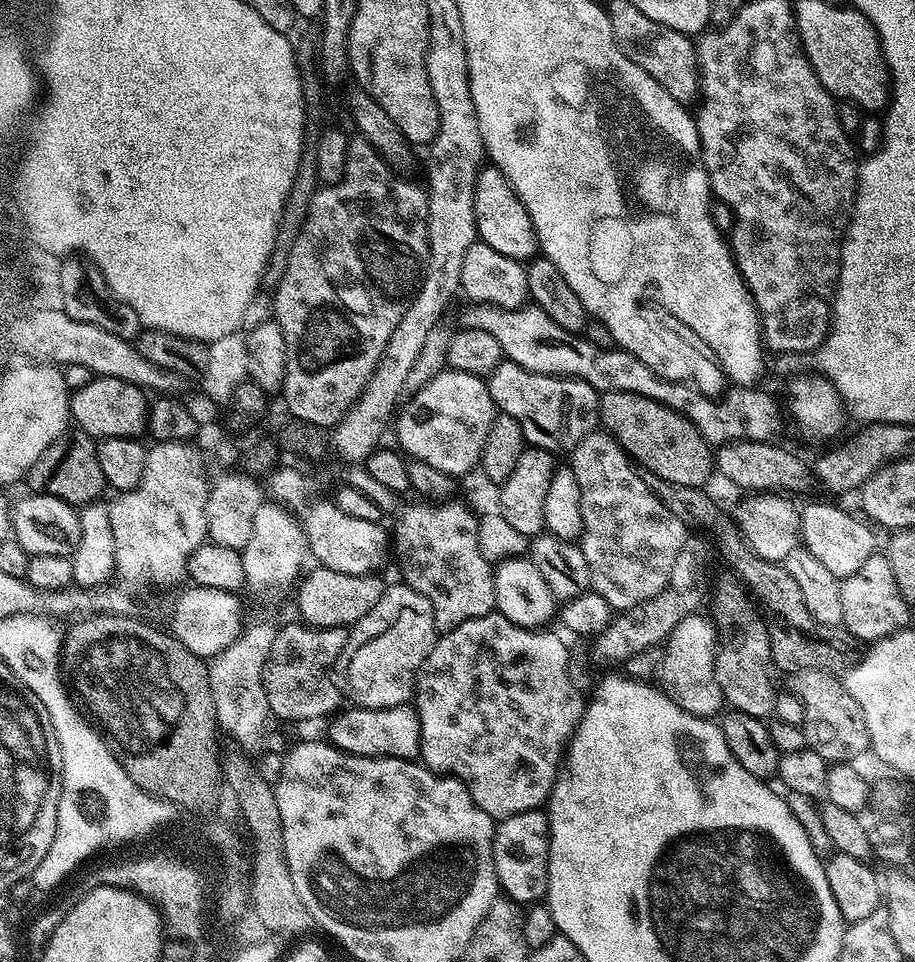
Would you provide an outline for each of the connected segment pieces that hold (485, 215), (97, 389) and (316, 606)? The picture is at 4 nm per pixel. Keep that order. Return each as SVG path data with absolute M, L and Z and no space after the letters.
M495 166L481 167L479 174L476 175L474 218L477 237L484 241L486 246L498 250L499 254L519 262L527 262L537 255L536 231L530 222L530 214L526 206L522 206L508 179Z
M97 376L70 396L70 416L75 427L93 438L140 438L148 426L149 397L145 389L118 378Z
M312 566L312 569L305 571L299 577L298 583L294 588L296 594L296 608L300 611L299 619L303 623L311 624L314 628L343 628L357 624L359 620L366 614L370 614L370 610L374 610L374 606L378 606L378 598L382 598L386 587L385 581L379 580L379 575L371 572L362 574L346 574L338 573L336 570L330 570L321 566Z

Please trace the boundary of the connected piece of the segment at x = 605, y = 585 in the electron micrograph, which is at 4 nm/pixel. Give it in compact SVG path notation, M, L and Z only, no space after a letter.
M608 431L585 433L570 449L570 456L582 490L584 531L578 543L586 554L591 587L614 610L638 606L665 589L674 560L686 548L686 526L638 478L628 453Z

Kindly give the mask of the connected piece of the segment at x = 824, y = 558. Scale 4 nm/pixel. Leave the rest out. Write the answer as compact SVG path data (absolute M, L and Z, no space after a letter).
M816 500L805 508L801 507L798 512L798 527L803 547L808 548L810 554L814 554L814 558L818 558L837 578L846 577L856 570L874 550L873 525L867 519L857 516L836 504L827 504L824 500Z

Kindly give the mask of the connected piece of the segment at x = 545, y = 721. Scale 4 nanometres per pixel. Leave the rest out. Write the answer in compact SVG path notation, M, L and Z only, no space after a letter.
M493 610L487 616L467 620L443 633L430 650L414 681L414 707L420 719L419 759L432 771L455 776L461 780L466 790L470 790L470 798L474 798L474 802L482 806L482 810L486 810L486 814L490 814L496 822L526 810L543 809L547 805L552 795L552 787L556 785L556 778L560 774L564 754L568 751L568 743L572 741L572 736L580 725L580 719L584 716L586 696L576 689L576 684L568 673L568 648L554 633L548 631L523 628Z

